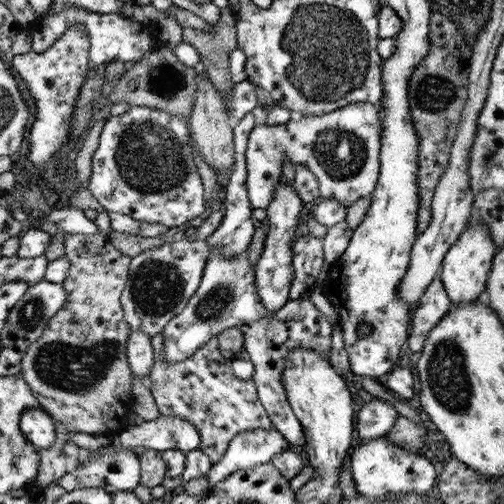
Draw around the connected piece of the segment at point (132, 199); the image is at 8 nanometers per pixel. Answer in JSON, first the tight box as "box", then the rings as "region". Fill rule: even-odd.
{"box":[90,106,204,226],"region":[[[131,106],[125,113],[108,118],[91,159],[90,192],[108,212],[128,214],[140,222],[162,226],[186,225],[204,210],[204,185],[194,164],[190,138],[189,125],[184,117],[168,114],[159,108]]]}

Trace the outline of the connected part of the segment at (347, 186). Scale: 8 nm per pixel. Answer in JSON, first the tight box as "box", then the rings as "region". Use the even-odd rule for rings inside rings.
{"box":[246,102,381,209],"region":[[[357,102],[314,117],[294,116],[281,125],[263,124],[257,119],[250,131],[246,151],[247,191],[253,208],[266,209],[273,201],[277,184],[281,180],[284,160],[290,161],[292,165],[304,165],[312,171],[319,182],[322,199],[335,198],[349,207],[360,197],[373,193],[380,172],[381,119],[380,106],[369,102]]]}

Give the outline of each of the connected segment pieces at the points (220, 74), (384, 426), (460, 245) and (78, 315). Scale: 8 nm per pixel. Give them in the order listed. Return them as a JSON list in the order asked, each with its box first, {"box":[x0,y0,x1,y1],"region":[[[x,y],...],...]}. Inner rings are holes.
[{"box":[182,6,238,95],"region":[[[230,6],[221,9],[221,18],[211,32],[182,29],[182,41],[198,51],[209,78],[224,95],[229,95],[235,84],[231,80],[229,55],[238,48],[236,34],[235,13]]]},{"box":[357,398,400,440],"region":[[[363,398],[358,412],[357,430],[360,440],[384,437],[400,418],[399,412],[386,401]]]},{"box":[440,223,496,306],"region":[[[474,223],[465,227],[460,238],[446,252],[440,270],[440,277],[452,306],[484,297],[488,273],[492,268],[496,250],[486,223]]]},{"box":[21,234,132,445],"region":[[[72,234],[64,235],[65,255],[70,261],[69,274],[61,285],[65,287],[65,291],[69,294],[64,308],[54,314],[52,320],[49,321],[48,328],[45,329],[44,336],[40,337],[36,342],[30,345],[26,351],[24,359],[21,363],[21,376],[25,382],[29,384],[33,390],[34,396],[41,402],[43,410],[53,419],[57,428],[57,444],[64,445],[70,442],[72,433],[84,433],[92,435],[105,435],[111,431],[117,431],[122,422],[128,422],[128,398],[130,398],[130,386],[132,386],[132,370],[130,370],[128,359],[128,342],[132,336],[132,330],[129,329],[128,323],[124,320],[124,311],[121,305],[122,291],[126,288],[128,280],[129,264],[131,256],[126,256],[120,252],[110,241],[107,234]]]}]

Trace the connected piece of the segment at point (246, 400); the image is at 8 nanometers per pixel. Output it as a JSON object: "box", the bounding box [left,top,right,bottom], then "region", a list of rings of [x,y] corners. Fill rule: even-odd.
{"box":[149,333,273,463],"region":[[[163,333],[152,337],[151,343],[154,347],[154,366],[149,374],[152,381],[150,391],[159,414],[164,417],[178,417],[194,425],[201,439],[199,449],[205,451],[214,463],[221,460],[229,448],[230,441],[238,434],[256,428],[273,428],[268,411],[256,396],[257,386],[254,386],[252,379],[220,378],[220,364],[224,362],[225,356],[217,336],[201,346],[192,358],[172,364],[168,364],[164,358]]]}

